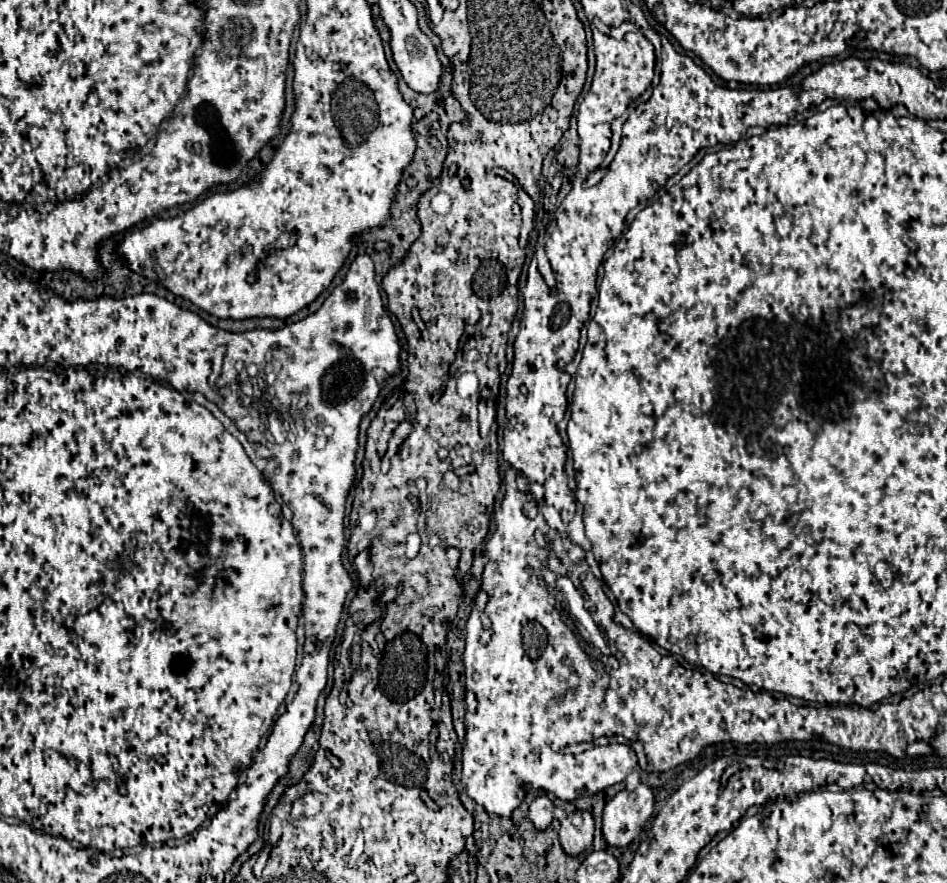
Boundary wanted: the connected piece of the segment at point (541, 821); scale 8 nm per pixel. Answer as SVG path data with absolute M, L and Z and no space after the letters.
M540 795L530 803L528 819L534 823L536 829L546 829L552 823L552 811L554 811L554 803L546 795Z

